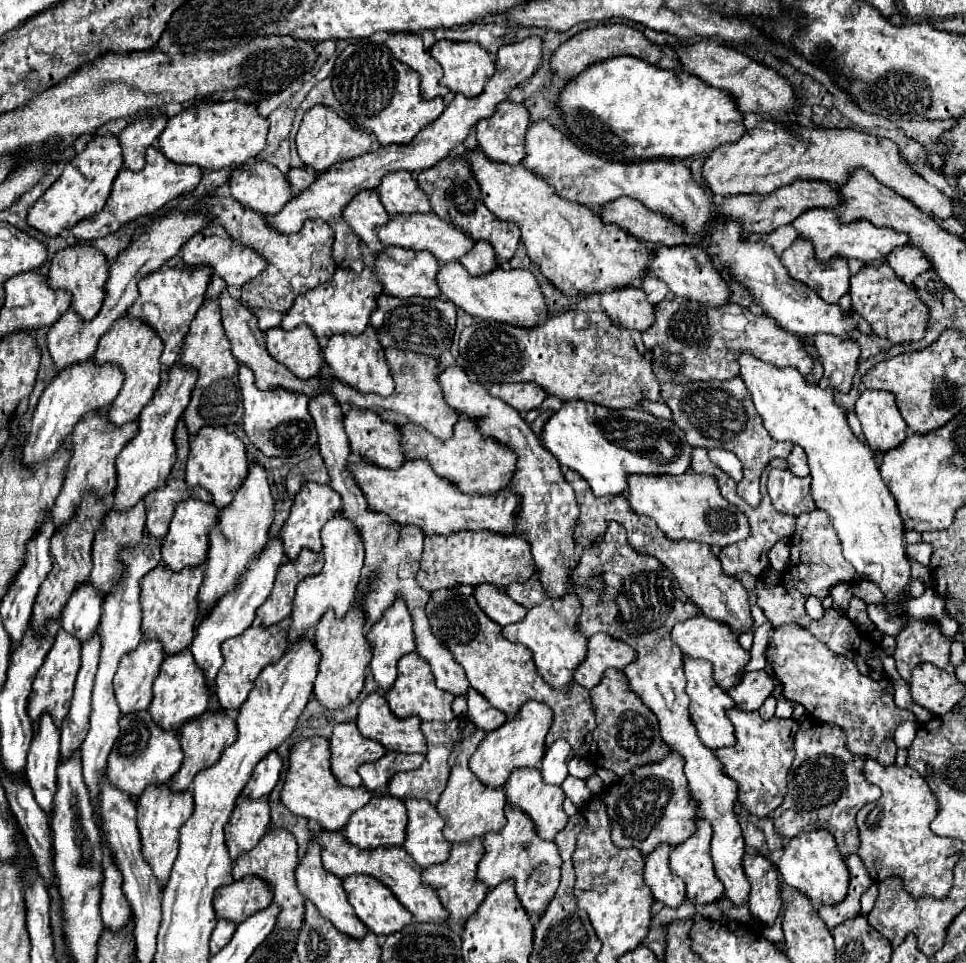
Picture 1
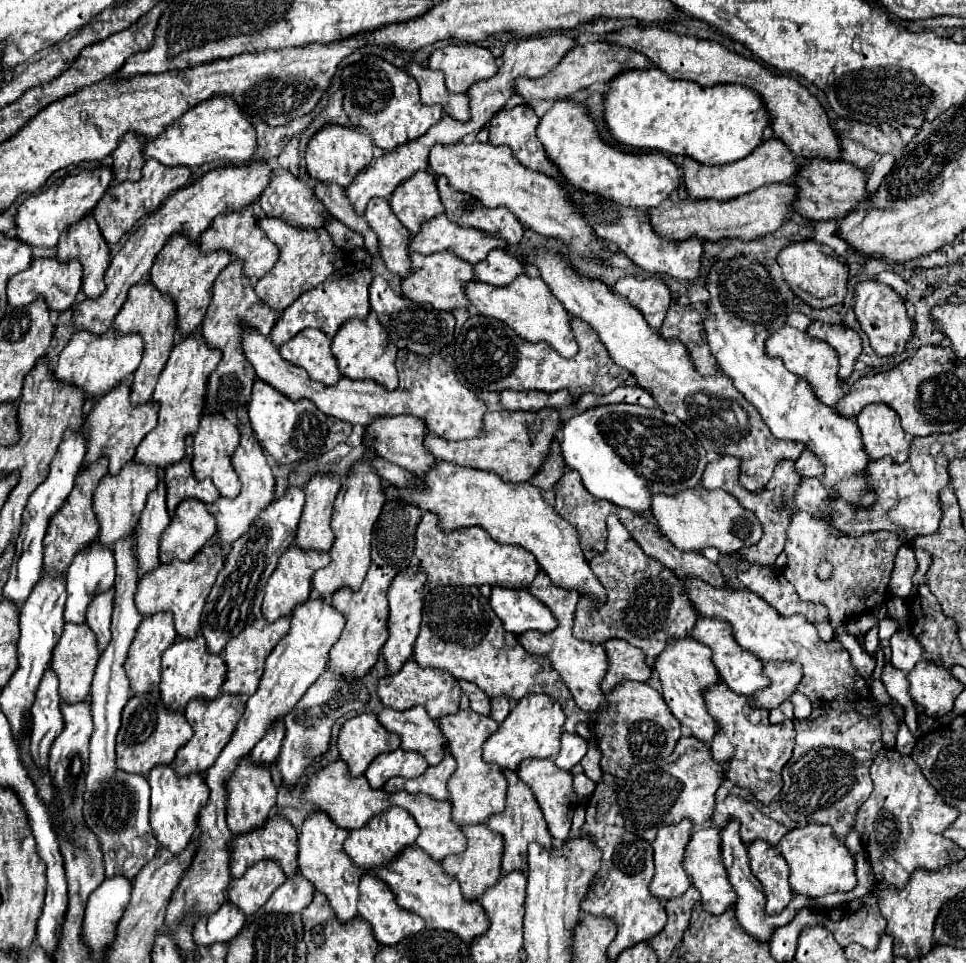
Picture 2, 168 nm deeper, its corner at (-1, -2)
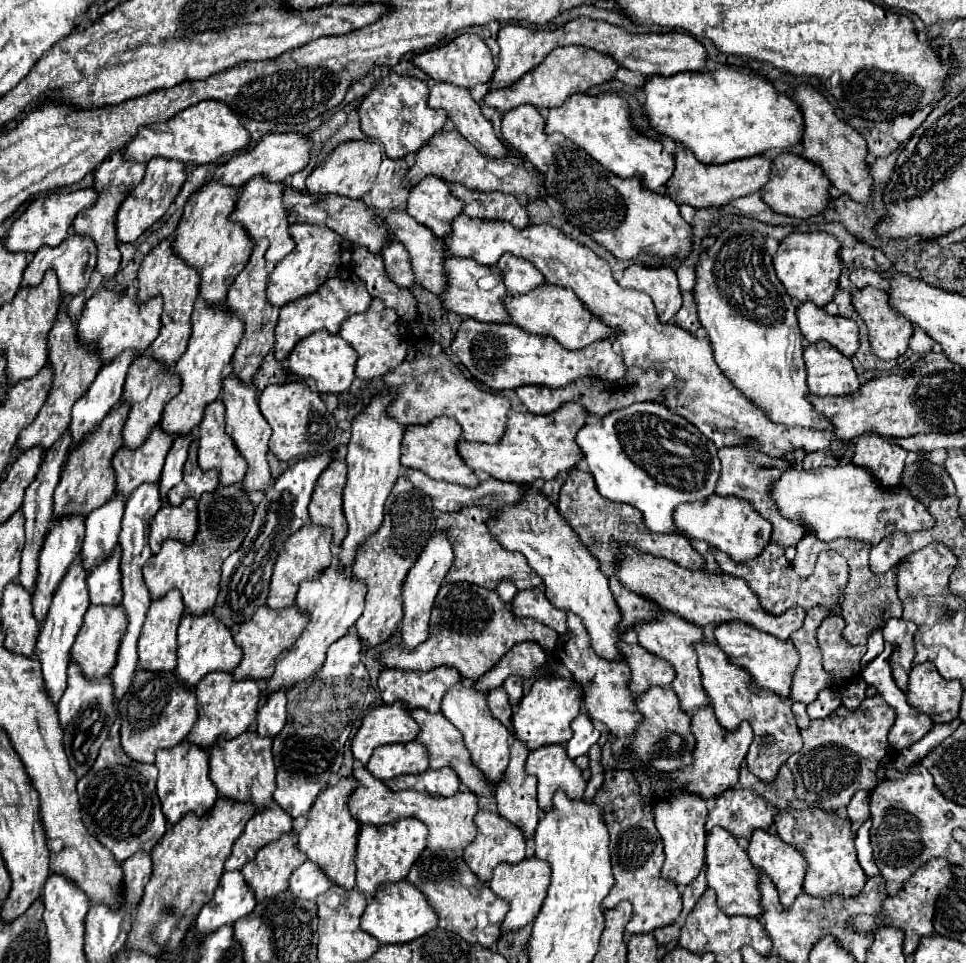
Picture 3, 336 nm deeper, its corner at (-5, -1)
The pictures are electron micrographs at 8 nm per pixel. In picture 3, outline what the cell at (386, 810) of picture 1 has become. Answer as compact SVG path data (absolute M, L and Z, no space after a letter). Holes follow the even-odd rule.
M404 818L394 824L382 826L364 824L360 830L356 852L356 888L366 894L366 898L372 898L376 896L380 886L404 880L418 854L426 848L426 834L426 826L416 818Z

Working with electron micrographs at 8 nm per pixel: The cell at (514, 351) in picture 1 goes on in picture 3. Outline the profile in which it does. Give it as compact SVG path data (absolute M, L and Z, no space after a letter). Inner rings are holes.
M468 318L460 324L450 348L478 382L498 392L526 384L562 388L582 376L600 376L610 382L626 376L626 366L622 358L614 354L608 340L594 342L582 350L566 350L554 338L530 334L516 324L484 324Z

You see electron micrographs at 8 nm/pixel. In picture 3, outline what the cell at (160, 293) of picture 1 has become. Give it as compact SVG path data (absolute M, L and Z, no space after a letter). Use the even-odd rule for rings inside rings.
M210 182L210 186L198 188L188 198L184 216L176 228L174 252L200 272L200 298L206 304L220 304L226 300L230 284L244 270L246 262L250 260L250 250L254 248L250 238L246 238L246 230L242 230L238 222L230 222L234 202L238 202L240 192L242 190L228 190L228 186L218 186L218 182Z

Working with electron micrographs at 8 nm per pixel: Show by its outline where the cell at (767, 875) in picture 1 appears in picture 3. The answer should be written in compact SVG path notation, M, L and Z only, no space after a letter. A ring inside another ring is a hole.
M756 830L750 838L750 846L748 846L748 856L752 860L752 864L756 868L760 868L762 872L766 872L772 882L778 888L780 894L780 902L788 908L792 906L792 902L796 900L796 896L802 892L802 882L804 882L804 874L808 870L804 856L794 848L788 846L786 842L782 842L782 838L778 838L778 834L770 834L768 830Z

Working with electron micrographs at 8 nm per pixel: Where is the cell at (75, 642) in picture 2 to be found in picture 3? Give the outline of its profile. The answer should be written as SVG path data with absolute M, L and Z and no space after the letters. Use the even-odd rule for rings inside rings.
M90 606L84 624L76 636L76 642L70 650L72 658L80 664L82 672L88 678L104 678L114 668L118 656L118 642L122 640L122 630L126 630L126 614L122 614L122 606Z

